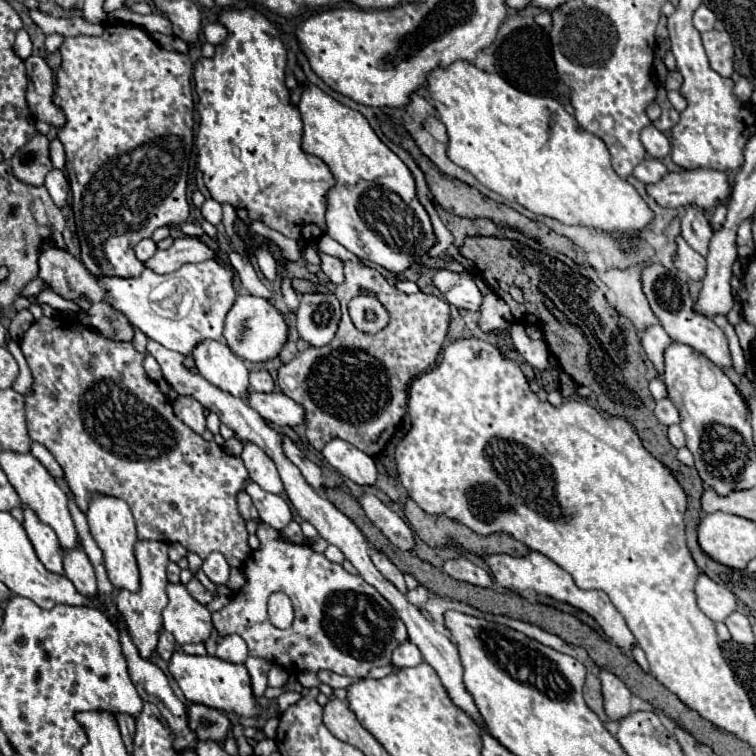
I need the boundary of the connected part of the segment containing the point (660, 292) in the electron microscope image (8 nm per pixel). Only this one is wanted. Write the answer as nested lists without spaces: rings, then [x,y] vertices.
[[[649,265],[643,269],[643,289],[645,289],[645,295],[649,297],[653,313],[657,313],[663,329],[671,335],[673,341],[693,347],[723,371],[731,367],[731,353],[729,353],[725,333],[711,319],[693,313],[693,299],[689,295],[689,287],[685,281],[675,277],[663,265]]]

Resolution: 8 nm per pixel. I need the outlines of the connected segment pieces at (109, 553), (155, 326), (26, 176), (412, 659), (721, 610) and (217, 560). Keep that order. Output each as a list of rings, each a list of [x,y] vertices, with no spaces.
[[[95,495],[89,511],[87,511],[87,521],[93,539],[97,541],[99,549],[103,551],[105,557],[105,567],[109,581],[117,589],[127,589],[127,591],[137,591],[139,589],[139,569],[135,561],[135,543],[137,543],[137,531],[135,531],[135,519],[129,509],[129,505],[117,497],[107,497],[107,495]]]
[[[213,259],[185,263],[175,273],[167,275],[157,275],[151,269],[145,269],[141,277],[103,277],[99,283],[107,289],[107,301],[125,313],[137,329],[163,347],[183,355],[191,355],[193,349],[205,339],[219,341],[223,337],[225,315],[237,297],[231,269]]]
[[[37,135],[29,139],[11,159],[13,175],[27,185],[43,185],[45,175],[53,169],[49,157],[49,139],[45,135]]]
[[[405,641],[401,643],[395,651],[393,651],[393,659],[391,663],[397,665],[397,667],[415,667],[423,661],[421,657],[421,651],[417,645],[413,645],[411,641]]]
[[[705,573],[699,575],[695,593],[699,599],[699,609],[713,621],[723,623],[737,609],[737,597],[729,589],[711,581]]]
[[[211,553],[205,561],[203,567],[205,575],[215,583],[215,585],[225,585],[229,581],[229,563],[221,553]]]

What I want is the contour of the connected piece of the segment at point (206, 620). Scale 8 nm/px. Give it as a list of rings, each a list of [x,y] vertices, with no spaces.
[[[181,583],[167,585],[169,603],[163,609],[163,627],[175,635],[179,645],[205,643],[213,631],[211,613],[195,601]]]

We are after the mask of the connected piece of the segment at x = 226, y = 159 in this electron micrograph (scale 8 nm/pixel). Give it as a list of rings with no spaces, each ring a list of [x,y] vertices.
[[[241,9],[241,11],[223,11],[219,21],[227,27],[229,31],[229,37],[215,47],[215,57],[213,59],[199,59],[199,63],[195,65],[195,91],[197,91],[197,97],[199,97],[199,103],[197,103],[197,111],[201,115],[201,121],[199,121],[199,129],[197,129],[197,139],[195,139],[195,145],[197,145],[197,167],[199,171],[203,173],[203,181],[205,181],[205,187],[209,189],[211,197],[215,201],[219,201],[221,205],[223,203],[229,203],[233,205],[235,209],[245,209],[249,219],[251,221],[261,221],[263,225],[283,233],[285,237],[291,237],[295,241],[317,241],[321,235],[327,233],[327,225],[325,225],[325,211],[327,211],[327,195],[329,195],[329,189],[335,187],[335,179],[333,179],[333,173],[331,169],[315,155],[309,155],[303,151],[301,147],[301,139],[303,139],[303,121],[301,121],[301,115],[299,115],[299,109],[291,103],[291,91],[287,89],[285,85],[285,47],[279,39],[279,33],[277,29],[271,25],[271,21],[267,17],[263,17],[261,13],[253,11],[253,9]]]

